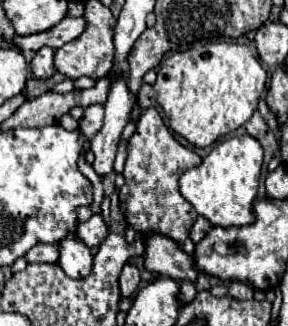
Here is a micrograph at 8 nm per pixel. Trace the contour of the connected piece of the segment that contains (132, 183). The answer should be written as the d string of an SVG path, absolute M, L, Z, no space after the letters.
M147 108L139 120L137 130L127 142L127 160L125 160L125 186L119 190L119 206L121 212L139 234L163 234L175 242L187 240L189 228L193 226L197 212L195 208L179 194L177 182L181 174L189 168L201 164L201 158L181 146L163 124L159 112L155 108Z

